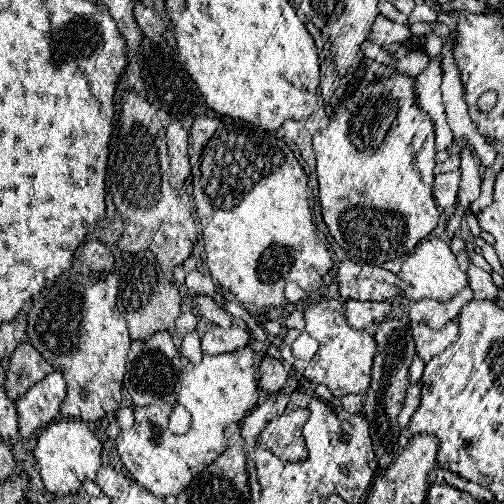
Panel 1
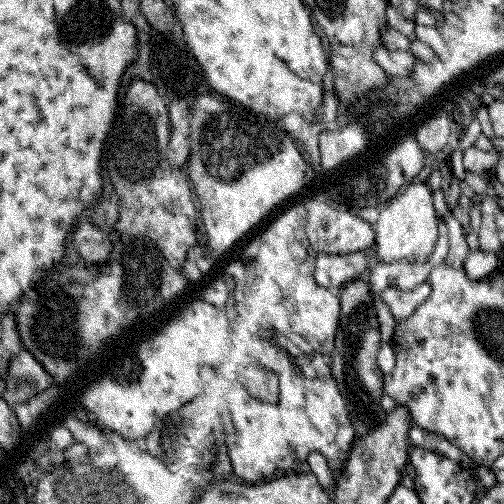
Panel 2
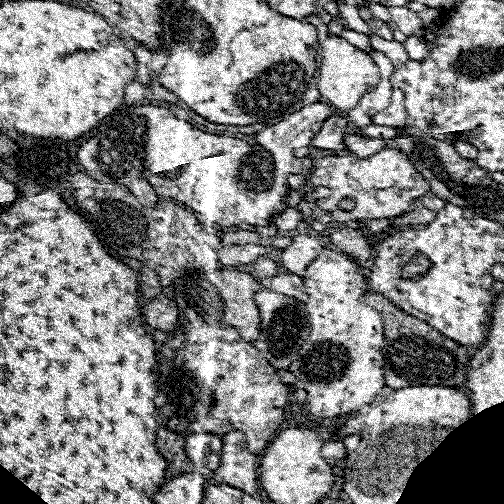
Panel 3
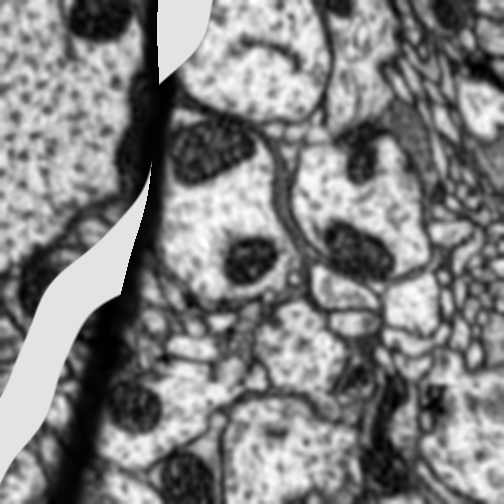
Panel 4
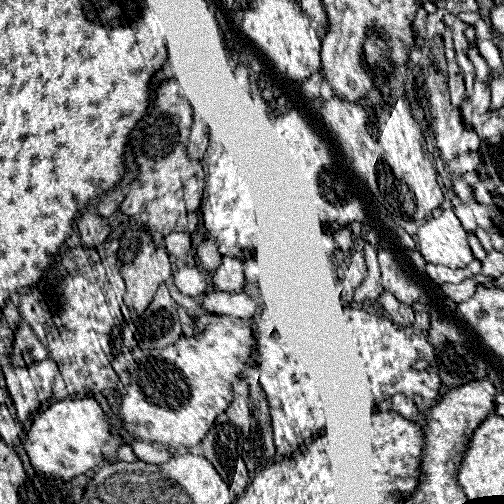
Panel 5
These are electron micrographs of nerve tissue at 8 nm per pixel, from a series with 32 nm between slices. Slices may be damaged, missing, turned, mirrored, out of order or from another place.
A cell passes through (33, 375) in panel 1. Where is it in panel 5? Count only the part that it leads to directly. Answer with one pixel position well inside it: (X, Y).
(28, 350)

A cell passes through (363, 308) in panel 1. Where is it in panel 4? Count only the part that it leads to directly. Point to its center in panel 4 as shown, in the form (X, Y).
(357, 323)

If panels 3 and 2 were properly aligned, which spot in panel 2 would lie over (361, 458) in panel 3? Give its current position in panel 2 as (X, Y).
(77, 468)

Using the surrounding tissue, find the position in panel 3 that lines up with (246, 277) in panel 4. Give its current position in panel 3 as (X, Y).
(266, 183)

